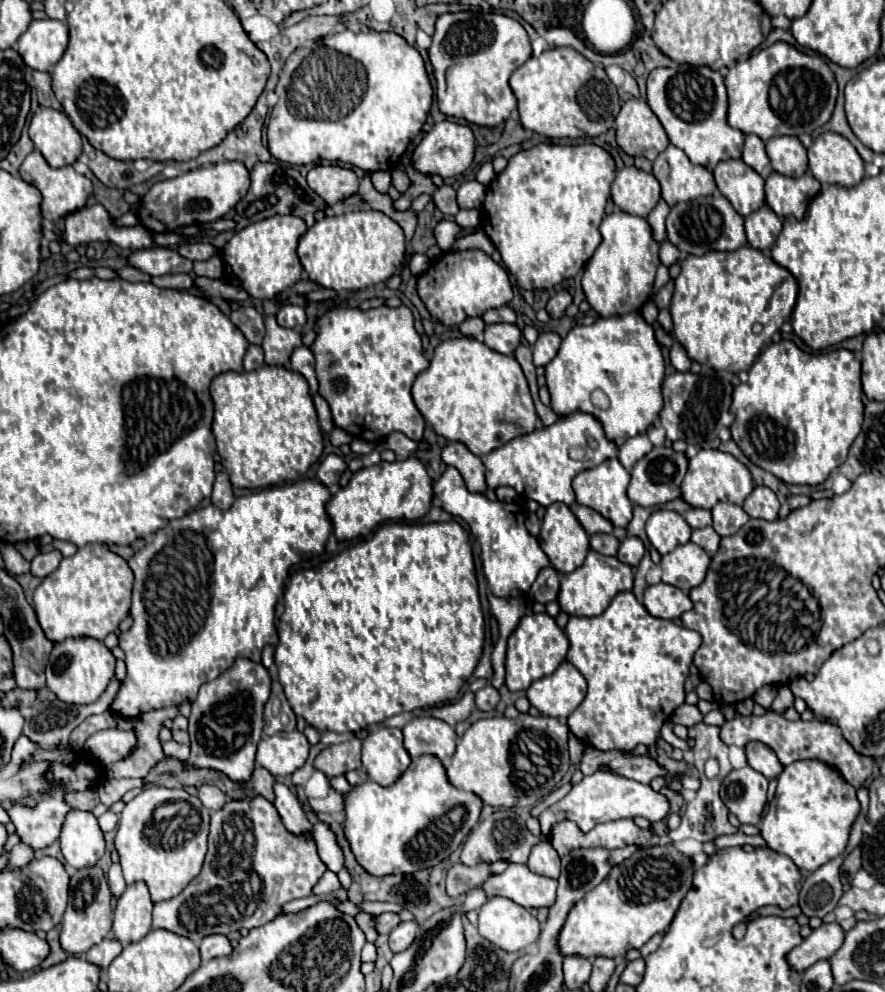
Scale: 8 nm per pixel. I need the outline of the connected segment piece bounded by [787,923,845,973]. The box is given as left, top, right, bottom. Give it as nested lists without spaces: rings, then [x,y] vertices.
[[[823,923],[819,929],[813,929],[811,935],[801,941],[801,945],[793,947],[787,953],[787,963],[791,971],[803,973],[817,961],[829,959],[843,945],[843,939],[845,933],[839,923]]]

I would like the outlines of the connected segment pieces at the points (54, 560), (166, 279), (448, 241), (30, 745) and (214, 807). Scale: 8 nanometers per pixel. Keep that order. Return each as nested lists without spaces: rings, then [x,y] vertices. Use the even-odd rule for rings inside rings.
[[[51,551],[51,553],[39,553],[33,561],[31,561],[31,575],[45,579],[49,573],[53,573],[59,563],[61,563],[61,553],[59,551]]]
[[[189,274],[163,275],[163,277],[153,277],[153,283],[157,287],[169,289],[190,290],[193,288],[194,278]]]
[[[441,221],[437,227],[435,227],[435,237],[437,237],[437,245],[443,249],[443,251],[449,251],[453,247],[453,241],[457,237],[457,233],[461,231],[461,227],[455,223],[455,221]]]
[[[21,735],[19,737],[19,741],[15,743],[15,747],[13,747],[13,757],[11,757],[11,763],[15,763],[15,765],[19,765],[21,761],[25,761],[25,759],[29,759],[31,757],[31,753],[37,749],[37,745],[33,743],[33,741],[29,741],[25,735]]]
[[[201,785],[197,797],[209,811],[219,811],[227,803],[227,797],[217,787],[211,787],[211,785]]]

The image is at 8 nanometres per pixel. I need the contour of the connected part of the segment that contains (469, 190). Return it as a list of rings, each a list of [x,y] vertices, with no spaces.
[[[467,181],[457,191],[457,203],[461,209],[481,209],[485,199],[485,185],[479,181]]]

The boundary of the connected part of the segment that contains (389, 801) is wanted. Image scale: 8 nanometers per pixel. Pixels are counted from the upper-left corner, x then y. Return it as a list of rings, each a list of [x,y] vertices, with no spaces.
[[[421,755],[411,761],[411,767],[389,787],[381,787],[375,781],[367,781],[359,787],[353,787],[345,795],[345,821],[343,833],[349,841],[349,847],[357,863],[375,877],[395,875],[395,873],[415,873],[427,867],[435,867],[447,859],[477,823],[483,803],[477,795],[455,789],[445,775],[441,761],[433,755]]]

